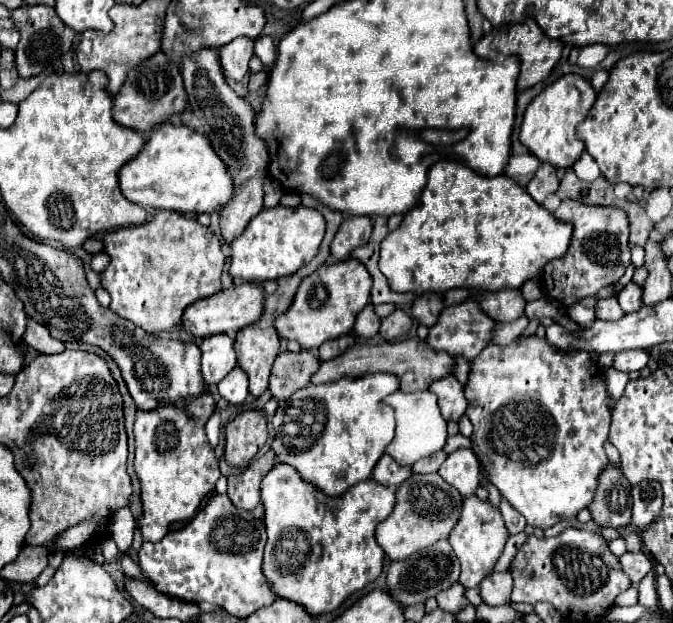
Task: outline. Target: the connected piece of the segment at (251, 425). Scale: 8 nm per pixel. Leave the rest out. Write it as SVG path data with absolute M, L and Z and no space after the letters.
M243 411L225 427L225 459L245 467L267 441L267 417L263 411Z

